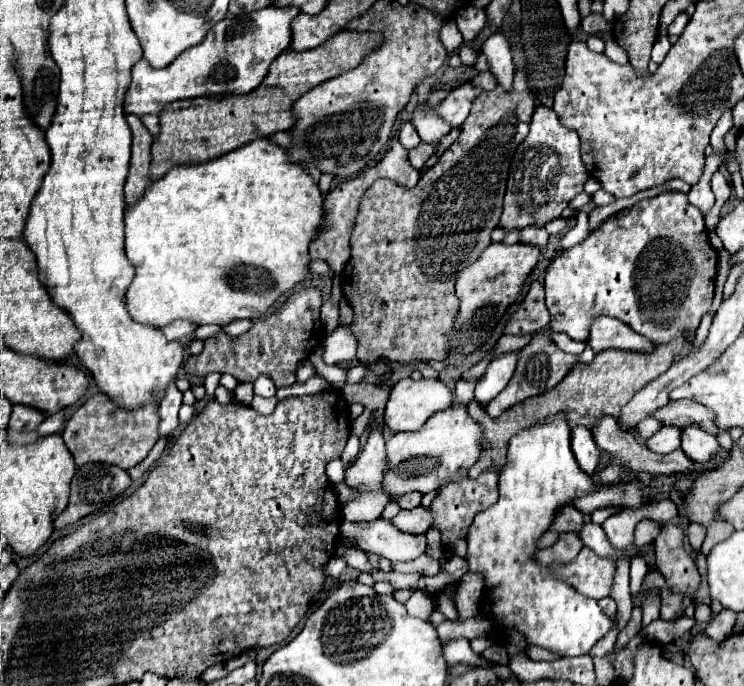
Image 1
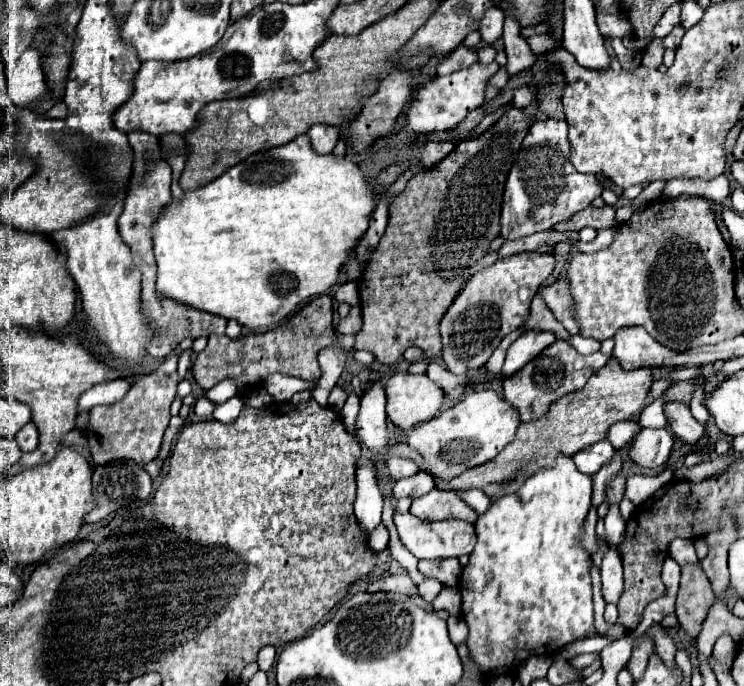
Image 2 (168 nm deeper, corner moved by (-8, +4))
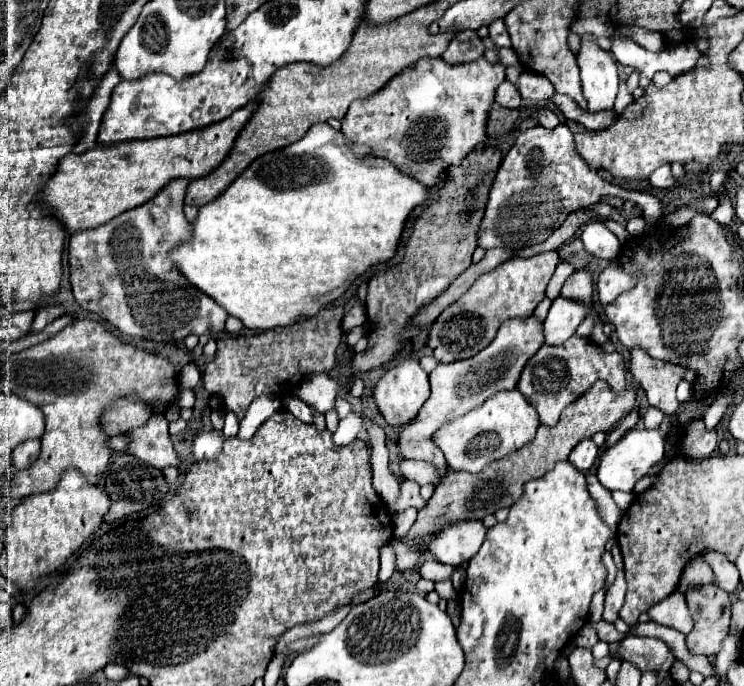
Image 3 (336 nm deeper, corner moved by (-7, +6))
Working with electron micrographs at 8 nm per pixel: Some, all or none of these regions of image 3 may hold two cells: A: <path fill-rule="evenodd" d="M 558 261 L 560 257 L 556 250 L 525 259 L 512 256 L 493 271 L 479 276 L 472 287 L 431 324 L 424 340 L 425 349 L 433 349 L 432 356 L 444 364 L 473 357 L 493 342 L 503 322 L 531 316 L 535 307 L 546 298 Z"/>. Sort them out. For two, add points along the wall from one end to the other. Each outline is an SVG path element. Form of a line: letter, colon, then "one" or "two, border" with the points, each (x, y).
A: one

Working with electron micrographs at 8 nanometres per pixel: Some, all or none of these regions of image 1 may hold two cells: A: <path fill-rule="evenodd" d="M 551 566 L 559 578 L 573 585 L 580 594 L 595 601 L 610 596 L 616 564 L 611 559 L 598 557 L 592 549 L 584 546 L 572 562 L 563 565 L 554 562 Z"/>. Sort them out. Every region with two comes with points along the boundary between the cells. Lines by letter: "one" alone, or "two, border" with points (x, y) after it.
A: one

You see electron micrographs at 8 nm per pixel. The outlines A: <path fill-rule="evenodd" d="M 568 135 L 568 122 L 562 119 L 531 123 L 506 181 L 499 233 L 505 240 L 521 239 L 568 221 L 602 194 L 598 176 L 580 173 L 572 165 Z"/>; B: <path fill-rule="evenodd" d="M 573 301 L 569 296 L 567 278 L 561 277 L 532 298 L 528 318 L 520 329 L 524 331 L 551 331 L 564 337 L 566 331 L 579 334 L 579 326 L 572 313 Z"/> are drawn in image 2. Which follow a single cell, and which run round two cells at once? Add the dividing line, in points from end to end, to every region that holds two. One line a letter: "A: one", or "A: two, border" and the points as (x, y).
A: one
B: two, border (541, 293), (540, 298), (544, 304), (566, 330)

